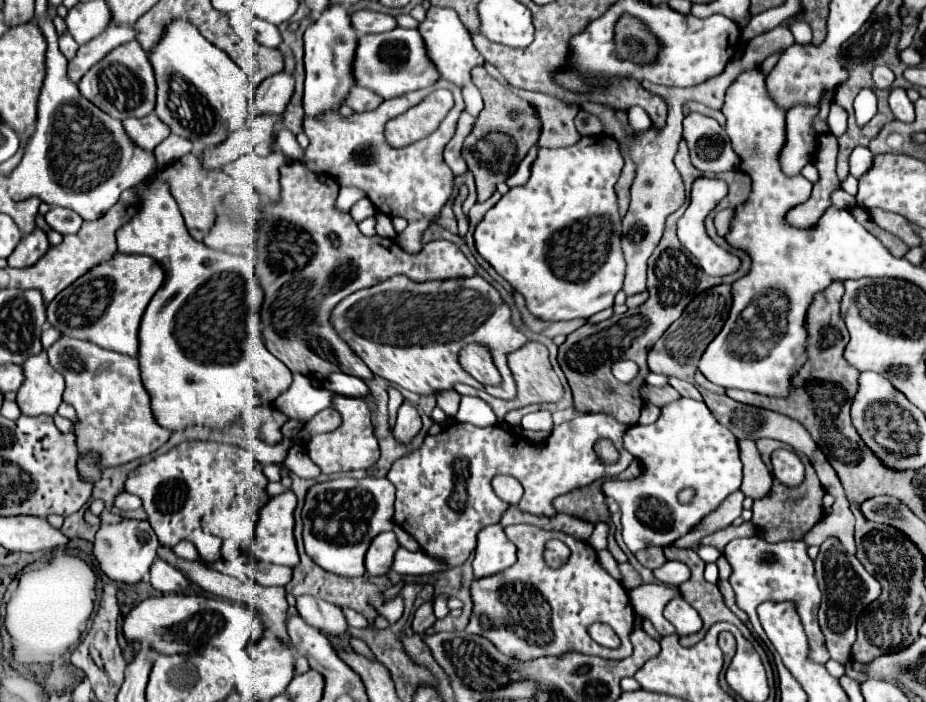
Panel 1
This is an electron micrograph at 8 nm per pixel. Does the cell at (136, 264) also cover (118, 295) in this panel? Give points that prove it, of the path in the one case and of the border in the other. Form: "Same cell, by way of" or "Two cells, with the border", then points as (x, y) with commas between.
Same cell, by way of (136, 285), (120, 298)

